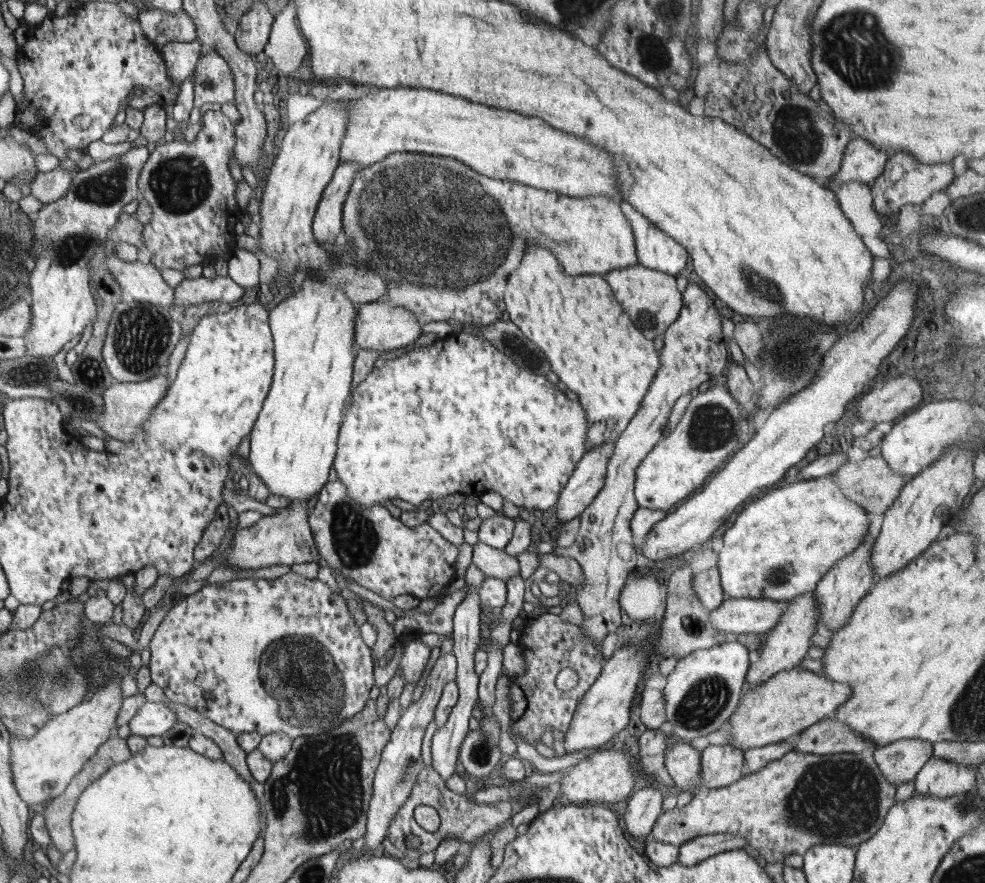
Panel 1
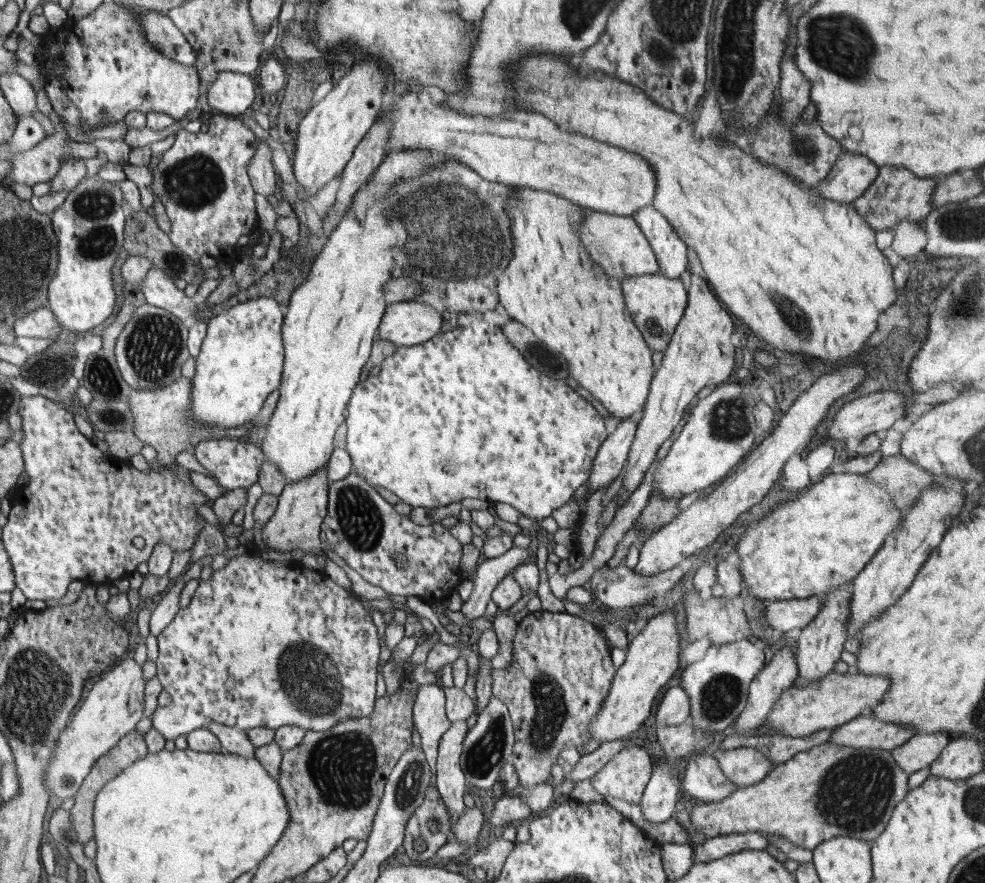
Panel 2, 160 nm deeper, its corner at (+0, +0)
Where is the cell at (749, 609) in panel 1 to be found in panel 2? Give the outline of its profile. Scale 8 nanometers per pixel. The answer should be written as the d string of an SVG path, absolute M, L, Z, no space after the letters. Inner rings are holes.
M823 594L804 599L765 602L766 620L778 635L794 628L802 629L821 611Z

